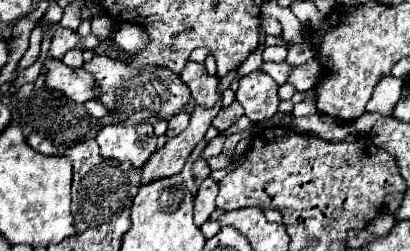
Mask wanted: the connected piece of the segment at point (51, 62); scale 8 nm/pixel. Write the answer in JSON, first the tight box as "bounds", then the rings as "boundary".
{"bounds":[43,58,97,102],"boundary":[[[49,58],[43,60],[43,68],[45,72],[45,86],[49,90],[57,90],[63,96],[67,96],[73,102],[85,102],[85,100],[93,100],[97,96],[95,92],[95,82],[91,78],[91,74],[87,74],[83,68],[71,68],[65,66],[61,60],[57,58]]]}

